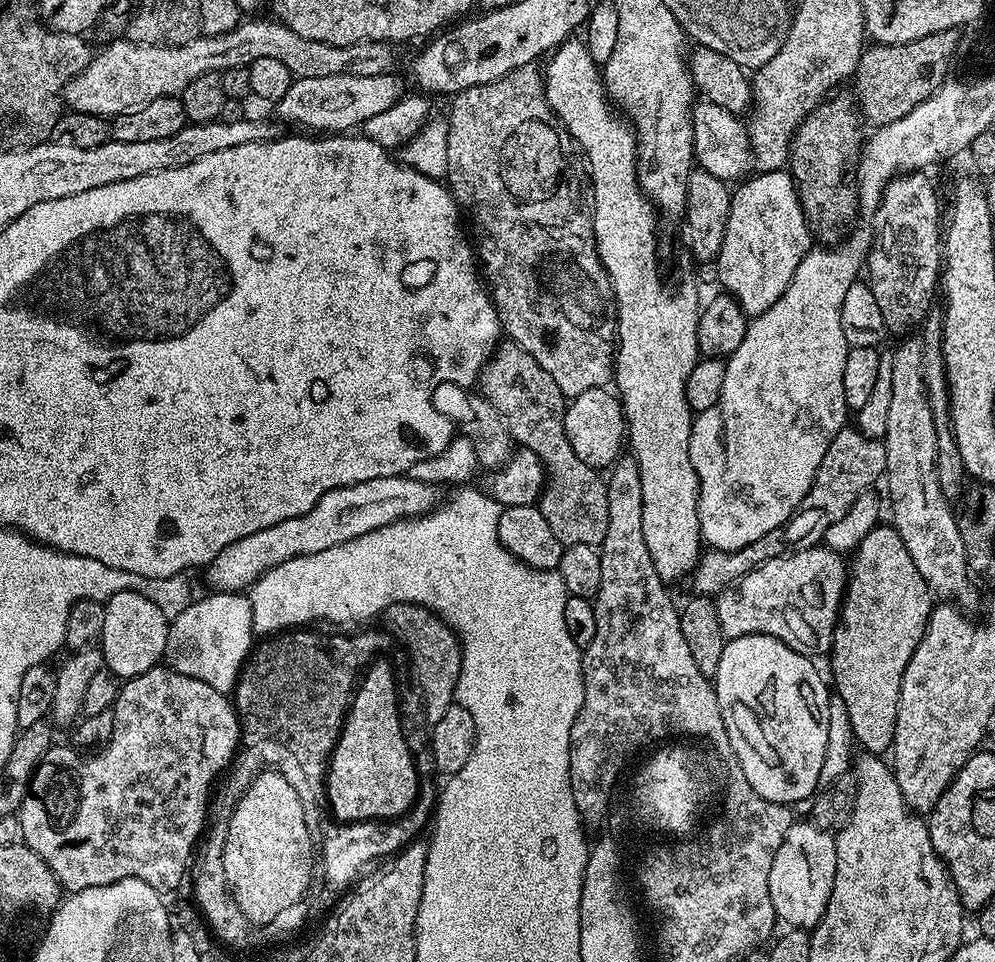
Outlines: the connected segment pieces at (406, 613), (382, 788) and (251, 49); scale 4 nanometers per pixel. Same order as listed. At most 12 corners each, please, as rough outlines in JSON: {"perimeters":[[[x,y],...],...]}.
{"perimeters":[[[391,604],[383,627],[408,647],[434,725],[456,698],[456,629],[421,604]],[[367,665],[328,762],[340,822],[402,816],[421,791],[396,676]],[[279,19],[184,44],[113,40],[64,88],[134,114],[211,72],[278,58],[296,78],[382,76],[391,43],[334,46]]]}

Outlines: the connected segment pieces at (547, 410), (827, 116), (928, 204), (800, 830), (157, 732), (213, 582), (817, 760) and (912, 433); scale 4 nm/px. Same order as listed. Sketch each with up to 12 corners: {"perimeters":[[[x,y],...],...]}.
{"perimeters":[[[504,342],[478,388],[546,473],[538,507],[566,546],[600,545],[608,486],[566,438],[566,398]],[[829,95],[787,162],[824,246],[858,208],[850,177],[866,136],[855,95]],[[923,171],[884,187],[866,283],[889,333],[919,325],[942,271]],[[792,823],[770,862],[770,902],[815,928],[834,890],[835,835]],[[123,681],[54,746],[19,839],[65,893],[185,883],[237,755],[225,693]],[[407,474],[322,494],[230,542],[209,589],[243,593],[282,562],[437,507]],[[762,634],[714,687],[732,756],[770,802],[820,788],[830,688]],[[924,346],[892,352],[890,523],[937,597],[972,604],[936,469]]]}

